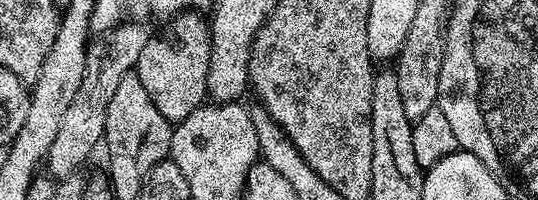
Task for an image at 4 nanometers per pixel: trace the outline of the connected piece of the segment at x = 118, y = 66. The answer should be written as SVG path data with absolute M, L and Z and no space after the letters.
M138 20L123 21L121 24L114 26L110 30L107 30L106 33L97 35L97 37L95 37L93 41L91 41L89 45L87 45L86 71L84 72L84 80L80 80L80 88L76 88L76 96L72 96L72 104L68 104L68 113L64 115L64 120L63 122L60 123L60 128L56 132L56 140L52 140L52 144L50 145L50 151L46 153L46 157L44 159L45 169L49 171L49 173L53 175L55 179L61 180L61 179L66 179L70 175L77 175L79 171L82 170L80 168L82 164L85 162L86 157L88 157L89 154L92 153L93 150L97 148L97 146L99 149L100 143L103 141L103 139L105 139L106 117L108 116L108 104L112 100L112 95L116 93L116 88L120 84L120 80L124 80L124 76L126 74L131 73L131 71L133 71L135 67L137 67L138 61L140 60L140 52L144 52L144 44L148 44L152 37L151 31L150 32L146 31L145 28L142 26L145 26L145 25L143 25L143 23Z

